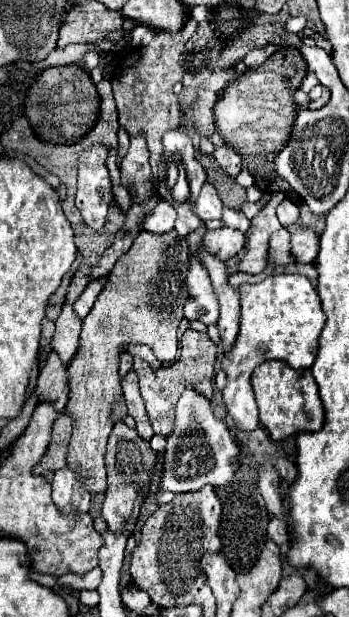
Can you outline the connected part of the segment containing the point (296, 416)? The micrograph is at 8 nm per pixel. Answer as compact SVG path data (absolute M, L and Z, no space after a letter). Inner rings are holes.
M266 360L254 370L252 388L254 388L256 404L260 408L260 424L270 432L272 440L284 440L290 434L304 432L304 430L314 432L314 430L320 430L324 426L324 406L322 406L322 400L318 396L318 386L316 386L316 380L314 380L310 370L294 370L286 362Z

